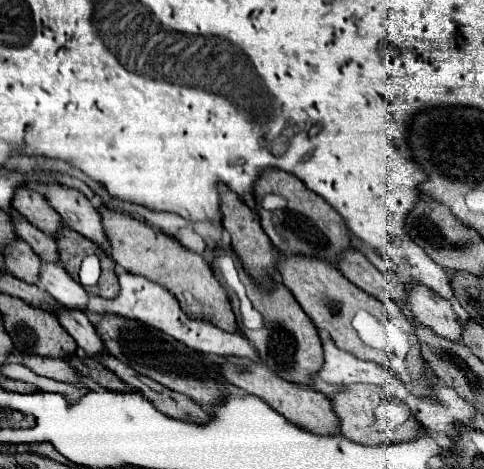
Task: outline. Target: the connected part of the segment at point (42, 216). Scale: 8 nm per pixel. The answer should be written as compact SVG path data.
M20 186L20 190L16 190L16 198L14 198L12 206L14 206L14 210L18 214L22 214L32 226L42 230L44 234L48 234L48 236L56 236L58 234L60 222L62 222L60 214L34 188Z

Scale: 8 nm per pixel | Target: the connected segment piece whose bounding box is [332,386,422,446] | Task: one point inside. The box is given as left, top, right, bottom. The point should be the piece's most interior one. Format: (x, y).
(355, 406)

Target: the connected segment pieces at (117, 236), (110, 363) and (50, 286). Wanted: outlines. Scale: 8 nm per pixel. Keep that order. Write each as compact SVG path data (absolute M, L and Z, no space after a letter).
M100 208L100 214L102 214L102 226L110 240L112 260L116 264L120 264L130 274L144 276L164 286L180 302L180 308L190 318L208 320L224 332L240 332L236 324L236 316L230 306L228 292L216 280L210 264L202 256L192 254L190 250L184 250L180 242L172 242L172 238L164 238L164 234L156 234L150 226L136 222L134 218L128 218L126 214L114 212L110 208Z
M114 356L100 358L100 362L106 368L110 368L118 378L128 382L136 390L140 390L166 416L178 418L178 420L184 420L184 422L192 422L192 424L208 424L210 422L212 414L208 410L204 410L202 406L196 406L196 402L192 402L188 396L178 394L174 390L168 390L166 386L160 386L158 382L152 382L150 378L144 378L142 374L136 374L130 366L124 366Z
M42 262L40 284L48 294L52 294L64 308L70 310L86 310L88 308L88 292L70 278L70 274L52 262Z

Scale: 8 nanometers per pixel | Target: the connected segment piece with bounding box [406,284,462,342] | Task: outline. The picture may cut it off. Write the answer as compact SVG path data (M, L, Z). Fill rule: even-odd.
M414 284L408 288L408 308L414 320L422 326L428 326L440 338L458 342L462 336L462 324L458 322L456 312L452 310L450 302L432 294L428 288Z

